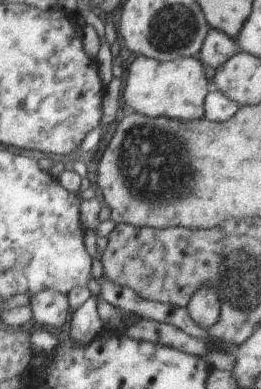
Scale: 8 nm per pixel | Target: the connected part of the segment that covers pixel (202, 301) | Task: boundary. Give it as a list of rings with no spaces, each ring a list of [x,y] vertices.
[[[203,286],[197,288],[188,301],[186,311],[191,320],[202,329],[206,329],[217,322],[220,302],[217,298],[217,290]]]

